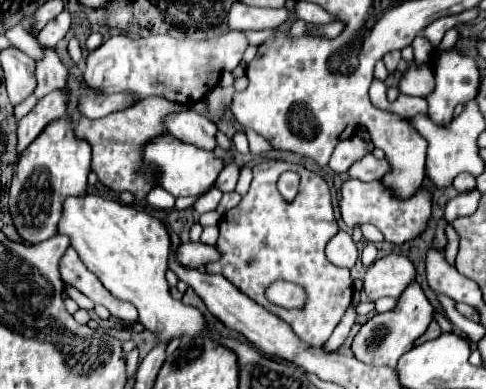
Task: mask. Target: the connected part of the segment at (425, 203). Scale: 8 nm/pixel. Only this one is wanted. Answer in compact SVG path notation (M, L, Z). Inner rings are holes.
M347 179L343 183L343 189L341 189L339 209L341 209L343 221L349 227L353 227L355 223L371 223L383 233L386 241L401 244L417 237L425 229L427 219L431 215L431 197L429 197L429 193L425 193L421 189L411 199L401 201L401 199L391 197L391 193L375 181L363 183L363 181L357 181L357 179Z

